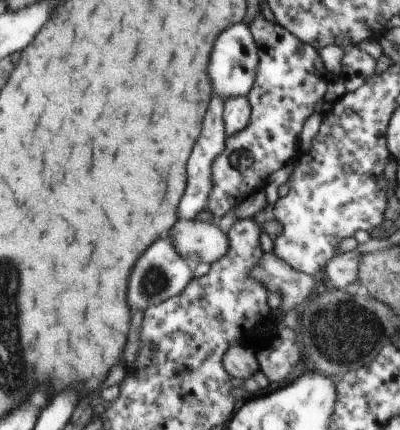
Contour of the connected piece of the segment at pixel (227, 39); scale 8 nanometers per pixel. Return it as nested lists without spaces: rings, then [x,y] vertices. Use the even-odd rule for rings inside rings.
[[[243,20],[241,24],[235,24],[227,28],[213,46],[211,52],[211,64],[209,64],[209,76],[213,84],[215,96],[221,96],[224,101],[231,96],[249,96],[253,90],[258,68],[258,49],[253,40],[250,26]]]

